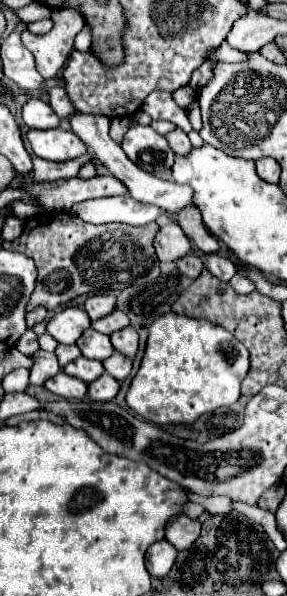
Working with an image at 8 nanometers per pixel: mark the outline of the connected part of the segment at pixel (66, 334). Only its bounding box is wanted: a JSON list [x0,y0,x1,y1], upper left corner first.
[48,306,90,344]

